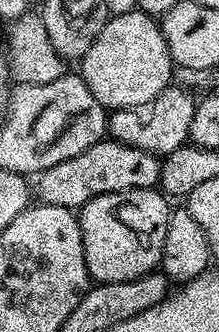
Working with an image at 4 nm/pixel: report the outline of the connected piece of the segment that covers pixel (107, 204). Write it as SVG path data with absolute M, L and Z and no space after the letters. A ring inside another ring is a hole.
M157 188L129 189L100 195L82 206L78 213L78 222L84 239L84 263L91 278L98 283L124 283L128 279L140 279L155 272L162 264L164 235L168 235L168 219L171 212L171 202L166 194Z

